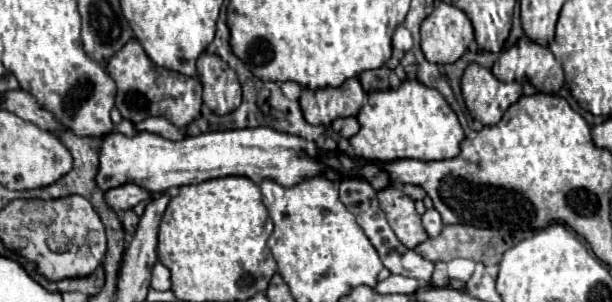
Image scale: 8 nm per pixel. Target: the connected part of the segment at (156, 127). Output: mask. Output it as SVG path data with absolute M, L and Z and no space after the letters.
M146 118L144 122L136 124L136 130L146 130L146 132L158 134L158 136L162 136L166 140L182 140L186 136L182 128L176 128L166 118Z

